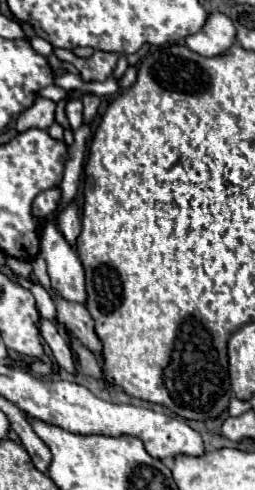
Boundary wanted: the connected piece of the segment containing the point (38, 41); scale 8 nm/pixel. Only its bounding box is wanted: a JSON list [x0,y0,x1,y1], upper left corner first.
[29,38,53,58]

